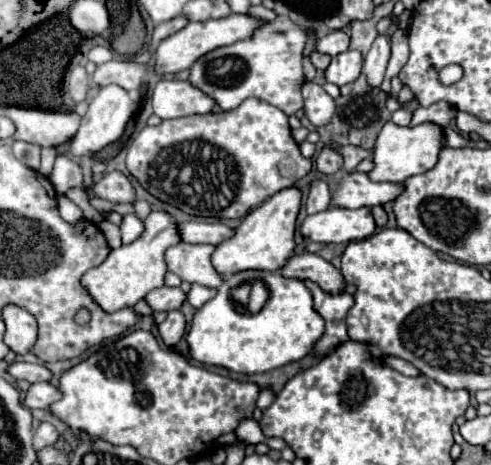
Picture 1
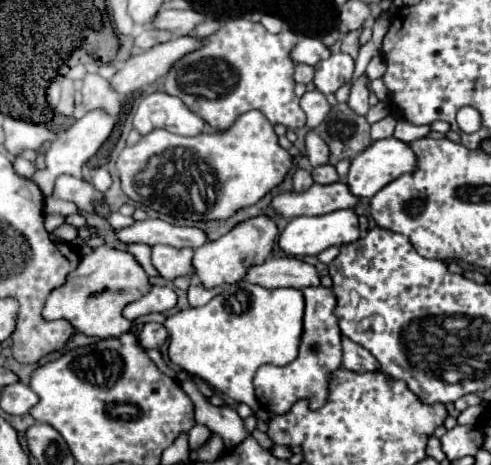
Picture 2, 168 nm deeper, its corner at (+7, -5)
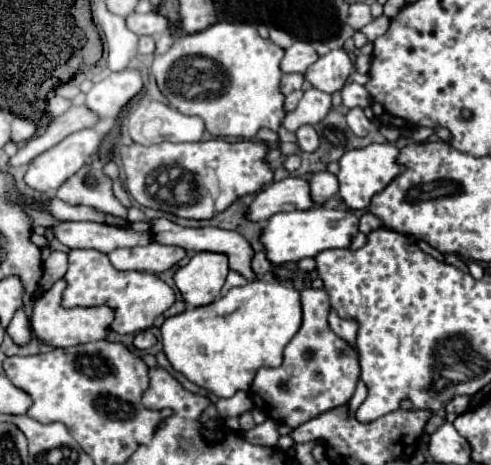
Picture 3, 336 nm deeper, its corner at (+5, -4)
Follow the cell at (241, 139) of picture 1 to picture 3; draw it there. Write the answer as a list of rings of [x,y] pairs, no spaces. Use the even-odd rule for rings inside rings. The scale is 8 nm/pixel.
[[[224,139],[196,141],[196,143],[170,143],[162,141],[158,145],[132,145],[122,155],[122,167],[126,173],[126,189],[142,207],[160,209],[186,219],[212,219],[214,215],[228,209],[238,197],[258,193],[262,187],[270,185],[274,179],[272,165],[268,161],[268,143],[264,141],[236,141],[228,143]]]

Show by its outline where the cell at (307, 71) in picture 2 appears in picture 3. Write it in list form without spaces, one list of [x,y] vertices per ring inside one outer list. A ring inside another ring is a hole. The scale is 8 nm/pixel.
[[[288,73],[282,77],[282,93],[288,95],[292,93],[294,89],[302,89],[302,83],[304,83],[304,75],[302,73]]]

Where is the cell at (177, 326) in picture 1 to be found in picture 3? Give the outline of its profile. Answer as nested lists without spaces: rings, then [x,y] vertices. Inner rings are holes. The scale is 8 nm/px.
[[[144,331],[144,333],[140,333],[136,339],[134,339],[134,347],[136,349],[150,349],[150,347],[154,347],[156,345],[156,335],[152,333],[152,331]]]

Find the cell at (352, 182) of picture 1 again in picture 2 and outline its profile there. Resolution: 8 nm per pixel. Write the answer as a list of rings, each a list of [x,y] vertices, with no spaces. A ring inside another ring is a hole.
[[[342,182],[320,186],[312,184],[304,192],[286,190],[272,198],[270,206],[276,214],[282,218],[296,218],[296,216],[320,216],[342,208],[354,208],[358,204],[358,198],[352,198],[348,194],[348,186]]]

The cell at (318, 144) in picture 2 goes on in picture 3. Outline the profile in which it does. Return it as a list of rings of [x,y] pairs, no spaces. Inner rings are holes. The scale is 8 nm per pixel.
[[[304,125],[296,131],[296,137],[298,137],[298,145],[302,151],[306,153],[314,153],[314,149],[318,149],[320,141],[318,141],[318,133],[310,127],[310,125]]]

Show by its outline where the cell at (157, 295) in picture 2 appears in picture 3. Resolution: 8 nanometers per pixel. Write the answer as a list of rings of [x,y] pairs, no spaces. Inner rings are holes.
[[[72,249],[68,253],[68,273],[64,275],[68,287],[62,297],[64,307],[96,307],[108,305],[116,311],[112,331],[132,333],[152,327],[154,319],[174,305],[174,291],[156,275],[140,271],[118,271],[110,265],[108,255],[96,249]]]

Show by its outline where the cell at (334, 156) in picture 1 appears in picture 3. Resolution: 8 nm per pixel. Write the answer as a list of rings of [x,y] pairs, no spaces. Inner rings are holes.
[[[328,171],[314,173],[314,177],[310,179],[310,187],[312,187],[312,201],[316,205],[322,205],[330,197],[338,195],[338,179],[336,179],[336,175],[332,175]]]

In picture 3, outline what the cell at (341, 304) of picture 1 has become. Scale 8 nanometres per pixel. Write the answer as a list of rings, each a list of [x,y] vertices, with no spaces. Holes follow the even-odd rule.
[[[306,287],[300,291],[300,295],[304,311],[302,327],[286,345],[282,365],[276,369],[258,369],[256,379],[250,387],[250,397],[254,405],[266,417],[286,423],[292,429],[318,413],[350,401],[360,377],[358,355],[328,325],[330,299],[326,289]]]

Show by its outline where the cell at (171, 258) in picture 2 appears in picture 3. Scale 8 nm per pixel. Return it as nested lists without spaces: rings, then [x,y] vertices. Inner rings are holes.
[[[150,243],[144,247],[130,247],[130,249],[114,249],[108,253],[110,263],[120,271],[148,271],[148,273],[162,273],[174,267],[180,259],[186,257],[184,249],[174,245],[158,245]]]

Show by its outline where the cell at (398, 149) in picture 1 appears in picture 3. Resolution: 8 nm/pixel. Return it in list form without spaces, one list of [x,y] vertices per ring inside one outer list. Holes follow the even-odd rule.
[[[372,143],[364,149],[352,149],[342,155],[340,163],[340,197],[350,209],[366,209],[370,205],[370,199],[378,195],[394,177],[406,171],[404,165],[400,165],[398,159],[398,147],[392,143]]]

